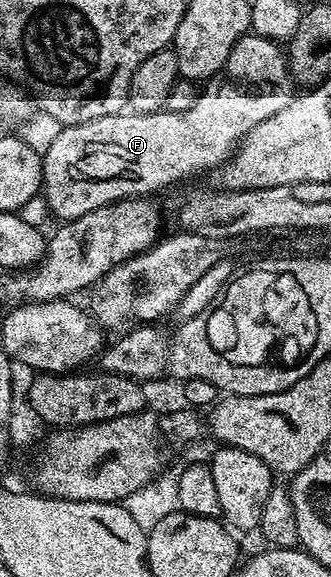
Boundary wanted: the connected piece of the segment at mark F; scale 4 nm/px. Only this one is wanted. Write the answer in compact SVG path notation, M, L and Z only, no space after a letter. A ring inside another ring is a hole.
M252 32L243 35L231 48L227 64L216 78L204 83L195 104L187 112L171 112L164 109L156 114L122 112L111 116L99 116L99 120L84 122L78 126L66 126L59 132L51 148L43 155L43 198L55 217L74 222L79 216L122 198L153 196L156 190L181 182L192 174L204 170L216 171L229 161L241 139L265 120L271 120L277 112L287 108L295 96L295 83L289 71L286 51L276 41L265 39Z

